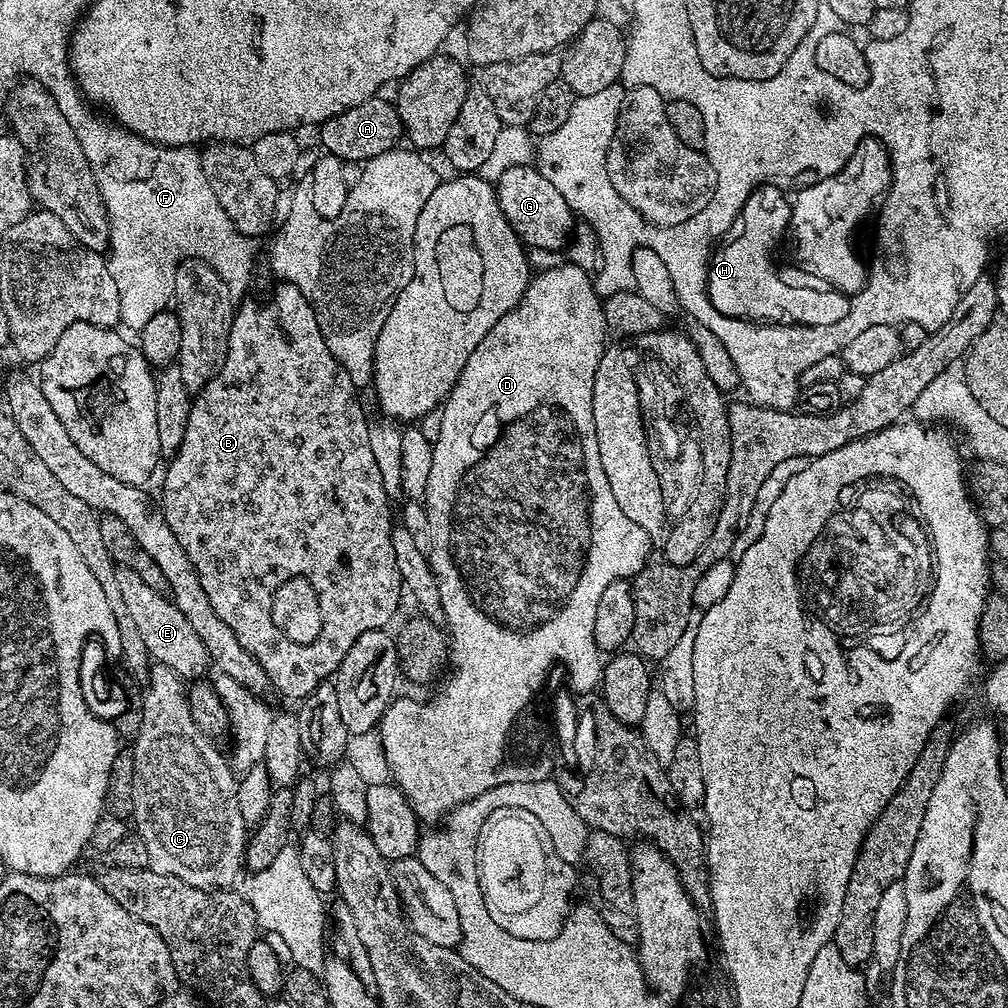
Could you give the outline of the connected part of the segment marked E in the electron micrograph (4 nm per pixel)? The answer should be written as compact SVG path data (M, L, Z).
M132 566L117 567L115 577L122 602L125 603L126 610L129 611L130 618L133 619L134 626L146 645L149 657L174 670L181 679L201 679L201 675L210 668L210 656L184 614L180 613L167 595L150 588Z

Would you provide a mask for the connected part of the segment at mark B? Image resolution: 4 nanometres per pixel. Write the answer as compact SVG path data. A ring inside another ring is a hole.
M280 282L277 285L264 301L244 298L235 305L232 324L229 326L225 364L212 380L206 382L203 389L195 393L186 422L186 434L182 434L182 446L167 461L164 489L160 496L158 492L158 503L166 514L166 523L174 530L179 545L189 554L215 613L234 630L242 646L261 664L262 670L271 680L271 687L280 691L286 699L301 702L319 684L335 677L338 666L342 666L342 658L346 658L350 646L354 646L354 642L358 642L358 638L362 638L366 630L389 627L392 615L402 608L402 597L398 562L394 562L393 505L382 484L381 471L374 462L373 451L370 450L370 420L364 417L364 408L356 397L359 396L358 389L354 382L350 382L350 374L346 374L338 358L330 354L326 338L322 338L322 330L318 330L316 311L302 294L302 290L298 290L293 284ZM292 572L304 572L304 576L308 576L308 580L316 584L316 592L320 592L320 608L324 608L324 632L320 632L320 640L316 640L312 648L296 648L296 644L288 644L288 640L284 640L284 636L280 636L280 632L272 628L272 620L268 620L268 600L272 600L272 588L276 588L276 584L280 584L284 576L292 576Z

